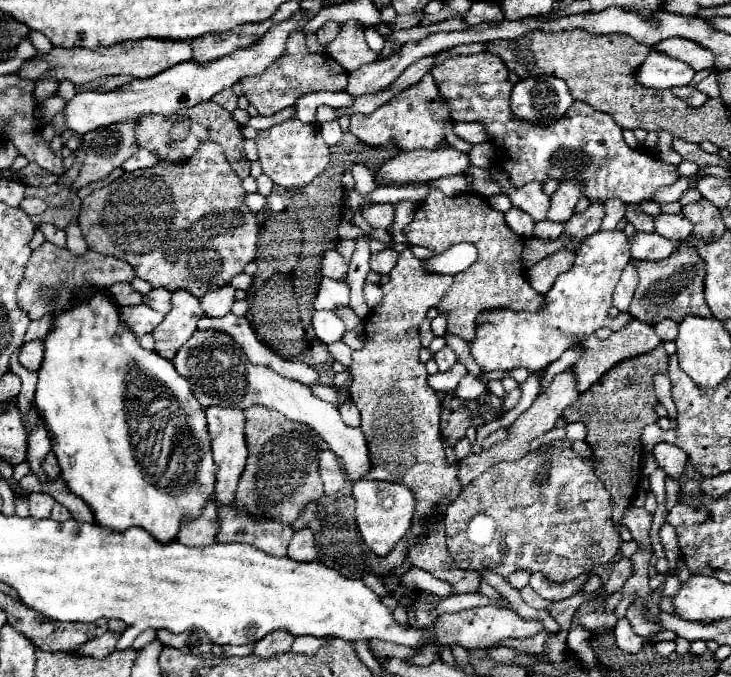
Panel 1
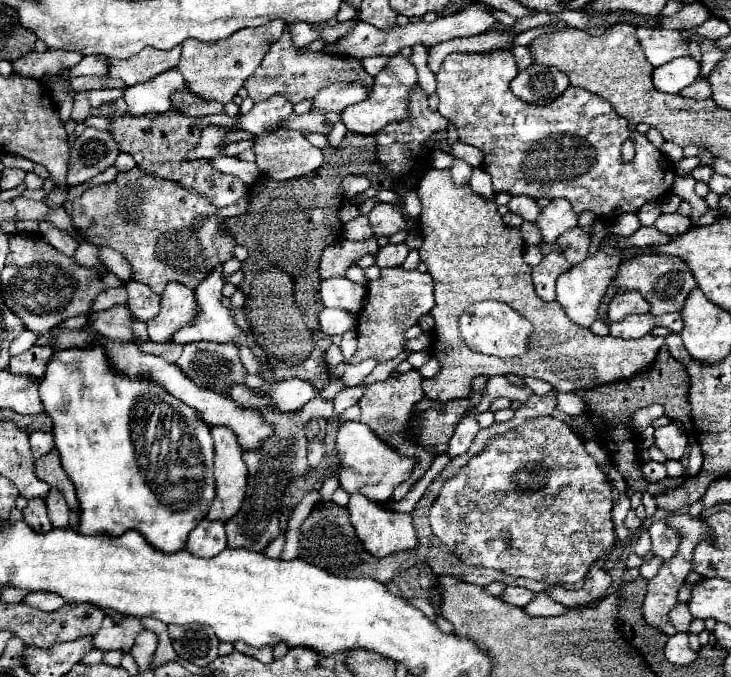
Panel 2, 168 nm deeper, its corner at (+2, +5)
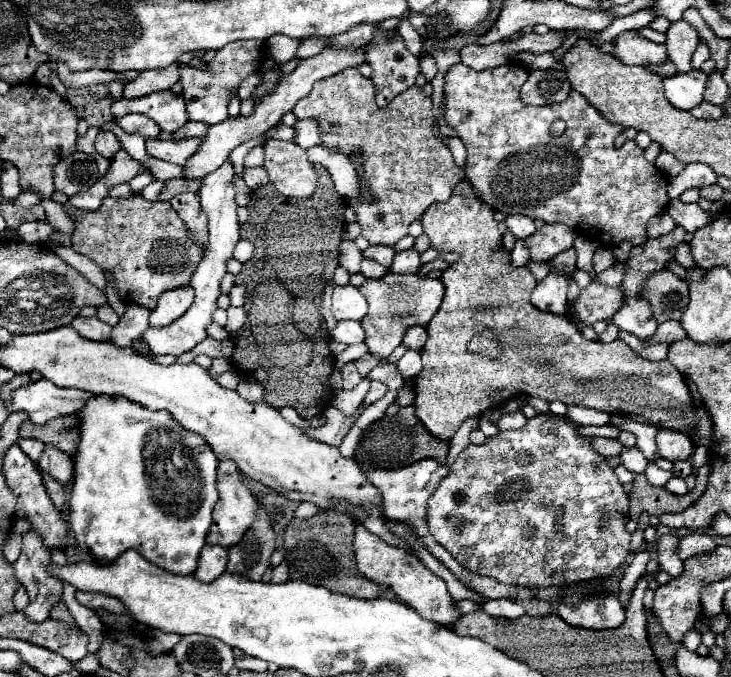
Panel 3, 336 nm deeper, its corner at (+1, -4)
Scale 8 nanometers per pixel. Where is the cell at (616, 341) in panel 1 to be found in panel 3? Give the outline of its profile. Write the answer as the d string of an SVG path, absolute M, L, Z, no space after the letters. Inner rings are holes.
M469 181L455 187L449 201L433 203L421 217L423 229L431 241L431 247L441 253L459 255L457 263L451 263L441 271L441 281L445 285L445 297L437 315L427 325L427 343L421 351L423 371L415 379L415 407L423 425L439 439L451 439L459 425L471 417L479 415L489 407L497 407L515 395L537 395L545 401L559 399L565 405L593 407L607 413L641 413L653 423L665 423L671 429L685 433L687 427L697 425L697 443L711 443L711 419L709 413L701 407L695 411L691 393L681 377L681 373L667 361L649 361L637 355L623 341L599 343L587 339L571 319L565 315L551 315L539 311L529 301L529 283L537 283L535 277L525 267L513 267L509 251L501 245L501 233L495 221L495 209L483 203ZM485 327L495 327L503 343L503 355L499 359L485 359L473 353L467 353L467 341Z

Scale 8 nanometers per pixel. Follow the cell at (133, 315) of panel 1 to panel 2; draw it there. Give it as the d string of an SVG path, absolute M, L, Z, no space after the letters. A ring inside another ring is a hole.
M114 306L110 310L88 316L90 326L106 338L132 338L132 330L130 330L132 320L134 318L128 306Z

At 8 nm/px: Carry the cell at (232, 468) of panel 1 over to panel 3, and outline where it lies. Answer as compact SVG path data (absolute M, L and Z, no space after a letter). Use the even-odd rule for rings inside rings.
M223 459L219 461L217 467L217 491L219 491L219 501L213 509L213 527L209 529L207 543L209 545L221 545L221 547L231 547L233 543L239 543L241 535L251 527L255 513L257 513L257 499L251 495L247 485L243 483L243 477L239 469L235 467L235 461Z

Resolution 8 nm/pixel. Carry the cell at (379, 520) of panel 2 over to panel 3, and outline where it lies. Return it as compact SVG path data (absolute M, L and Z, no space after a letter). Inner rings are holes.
M355 523L353 549L355 549L359 573L379 585L387 585L403 603L407 603L409 607L419 611L419 615L423 615L423 619L431 619L439 625L451 627L461 617L461 613L455 611L455 601L447 593L445 581L441 577L433 575L415 553L409 553L409 551L403 551L401 547L391 547L389 543L383 543L383 539L379 539L377 535L371 535L365 527L359 527L359 523Z

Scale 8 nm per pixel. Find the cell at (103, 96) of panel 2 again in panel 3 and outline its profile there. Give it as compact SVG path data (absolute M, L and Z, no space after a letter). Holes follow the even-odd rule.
M155 91L139 99L115 99L111 103L111 113L115 117L123 117L127 113L143 113L149 119L155 119L155 123L169 133L181 129L189 121L183 97L175 95L173 91Z

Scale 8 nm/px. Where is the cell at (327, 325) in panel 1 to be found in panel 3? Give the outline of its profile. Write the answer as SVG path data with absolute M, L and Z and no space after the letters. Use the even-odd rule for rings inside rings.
M337 321L335 327L331 329L331 339L337 343L353 345L365 339L365 331L359 321Z

